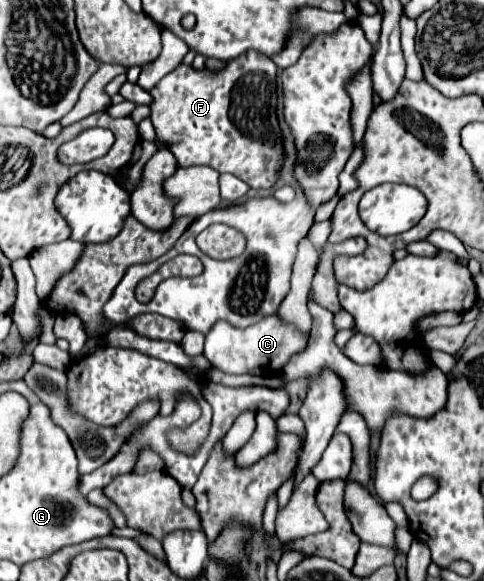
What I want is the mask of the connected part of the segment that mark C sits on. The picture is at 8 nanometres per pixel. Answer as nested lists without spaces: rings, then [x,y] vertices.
[[[278,314],[266,316],[264,320],[248,328],[232,328],[232,324],[228,324],[226,320],[218,320],[216,328],[212,328],[212,332],[208,332],[204,340],[204,356],[214,368],[226,374],[274,376],[294,354],[300,354],[306,344],[308,336],[304,336],[304,332],[298,332],[298,328],[292,328],[292,324],[284,324]]]

